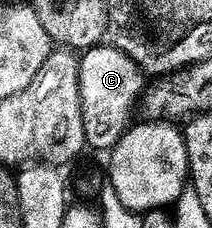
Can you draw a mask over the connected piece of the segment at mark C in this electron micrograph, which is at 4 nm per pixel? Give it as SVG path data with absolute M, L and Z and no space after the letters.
M100 44L80 57L79 87L81 88L82 120L85 122L87 145L93 151L113 150L130 130L131 116L142 99L147 83L138 61L124 49Z

